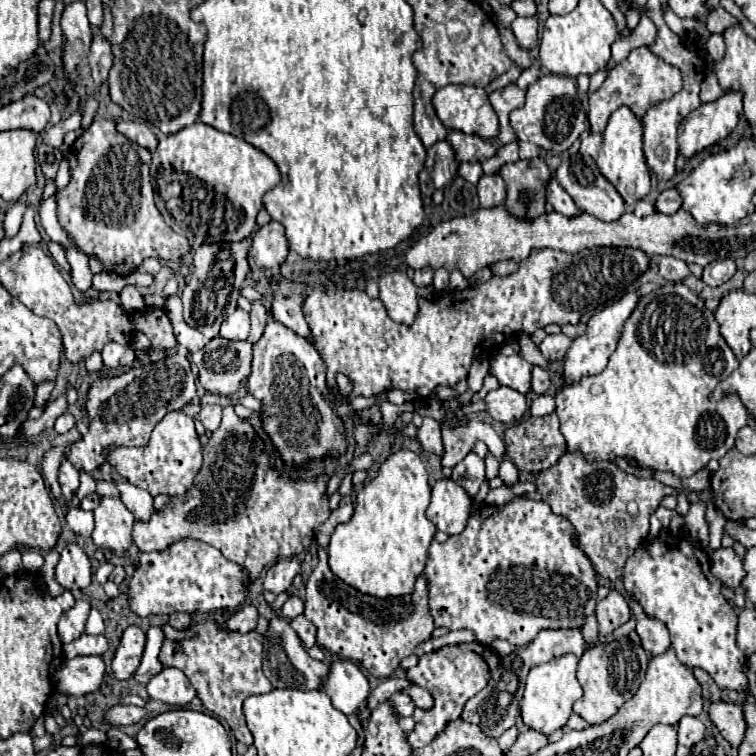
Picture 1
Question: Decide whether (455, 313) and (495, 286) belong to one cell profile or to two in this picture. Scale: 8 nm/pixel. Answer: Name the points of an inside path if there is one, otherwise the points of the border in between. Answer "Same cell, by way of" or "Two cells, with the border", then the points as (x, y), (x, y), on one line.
Same cell, by way of (460, 308), (474, 312), (479, 295)

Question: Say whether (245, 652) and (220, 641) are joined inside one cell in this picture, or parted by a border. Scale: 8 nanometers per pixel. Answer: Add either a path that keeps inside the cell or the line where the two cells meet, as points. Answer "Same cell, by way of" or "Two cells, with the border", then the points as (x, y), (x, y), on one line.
Same cell, by way of (238, 666), (221, 653)

